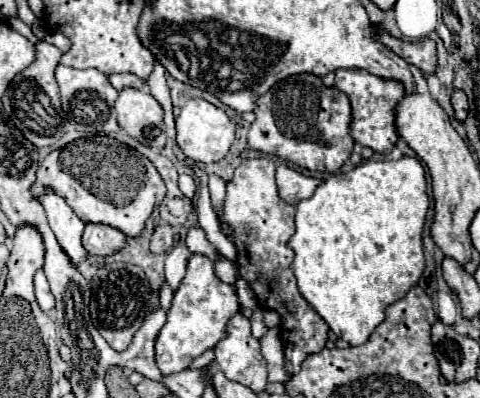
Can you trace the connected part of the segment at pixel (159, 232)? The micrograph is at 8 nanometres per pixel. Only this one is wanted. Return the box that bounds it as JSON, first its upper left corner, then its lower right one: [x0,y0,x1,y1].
[151,223,173,253]

